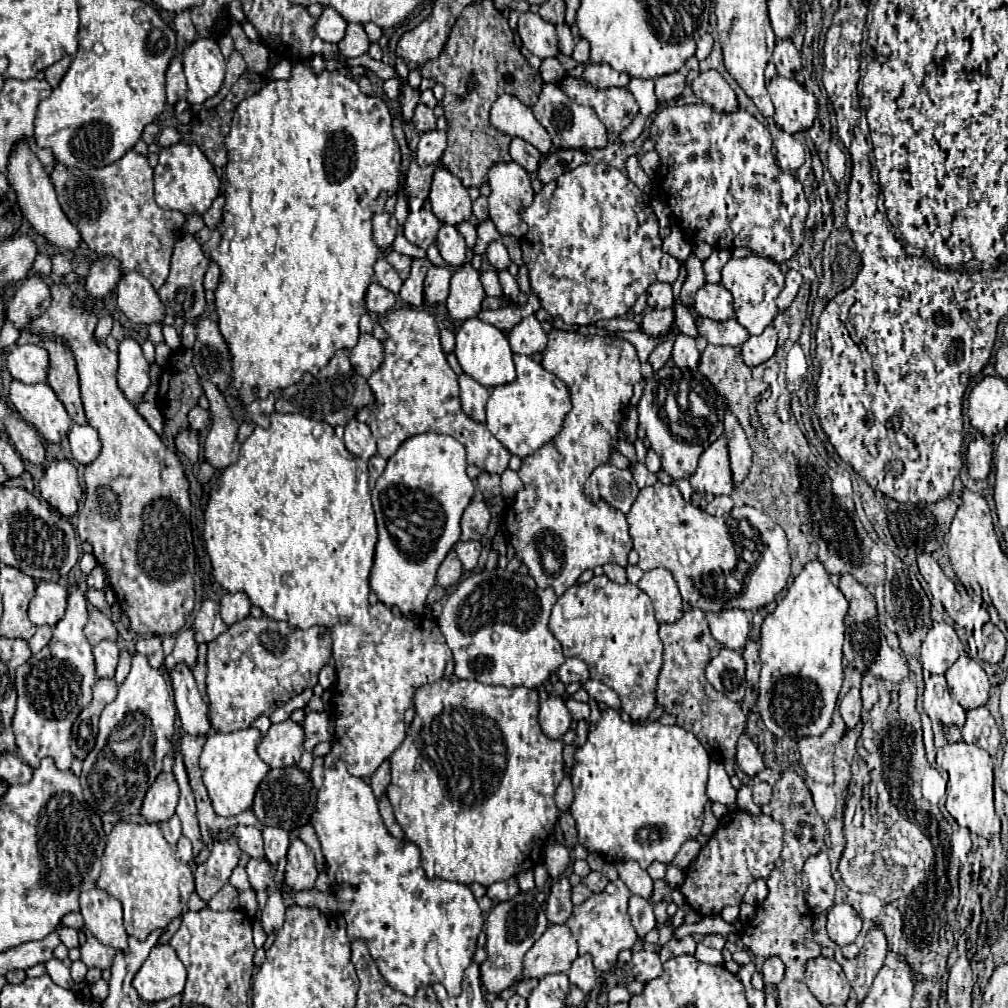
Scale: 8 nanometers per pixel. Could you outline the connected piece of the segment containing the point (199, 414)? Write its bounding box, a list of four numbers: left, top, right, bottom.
[189,406,209,430]

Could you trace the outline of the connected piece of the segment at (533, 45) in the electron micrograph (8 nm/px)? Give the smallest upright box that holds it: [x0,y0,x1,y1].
[517,12,559,60]

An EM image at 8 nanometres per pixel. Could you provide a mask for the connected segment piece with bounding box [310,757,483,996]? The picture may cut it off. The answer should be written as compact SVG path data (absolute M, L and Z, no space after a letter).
M315 757L310 775L317 788L315 832L323 848L325 872L331 880L329 886L333 888L339 912L347 922L347 938L351 942L361 940L367 944L381 976L397 992L415 996L417 988L441 983L447 994L459 996L463 972L473 960L477 936L483 930L483 912L469 886L441 878L429 880L421 866L419 848L411 840L399 840L387 832L371 786L363 778L351 776L343 760L337 760L335 768L325 768L323 758Z

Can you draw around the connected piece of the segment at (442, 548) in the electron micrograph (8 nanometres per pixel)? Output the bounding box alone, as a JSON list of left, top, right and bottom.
[369,432,473,616]

